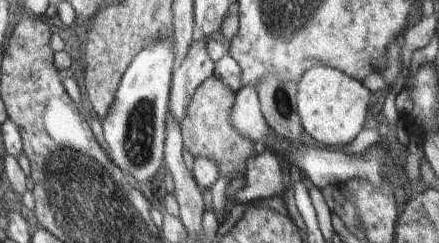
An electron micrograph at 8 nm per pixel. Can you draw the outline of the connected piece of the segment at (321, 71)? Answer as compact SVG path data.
M319 65L307 69L296 85L299 120L303 130L317 143L331 147L349 145L364 129L371 95L357 79L337 69Z

